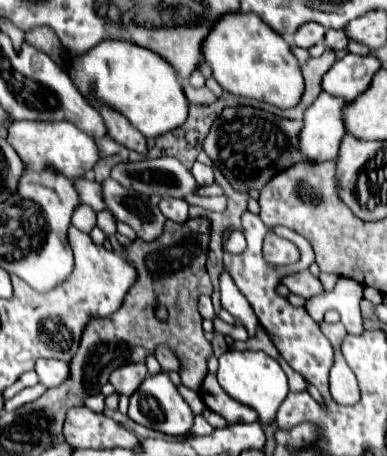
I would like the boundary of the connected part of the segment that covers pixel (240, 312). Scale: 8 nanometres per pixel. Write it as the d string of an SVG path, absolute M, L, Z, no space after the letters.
M223 265L221 275L219 275L219 287L221 287L221 305L223 305L223 309L227 309L237 321L243 323L249 337L255 337L259 321L257 321L247 297L239 291L239 287L235 287L235 281L233 281L231 273L225 269L225 265Z

